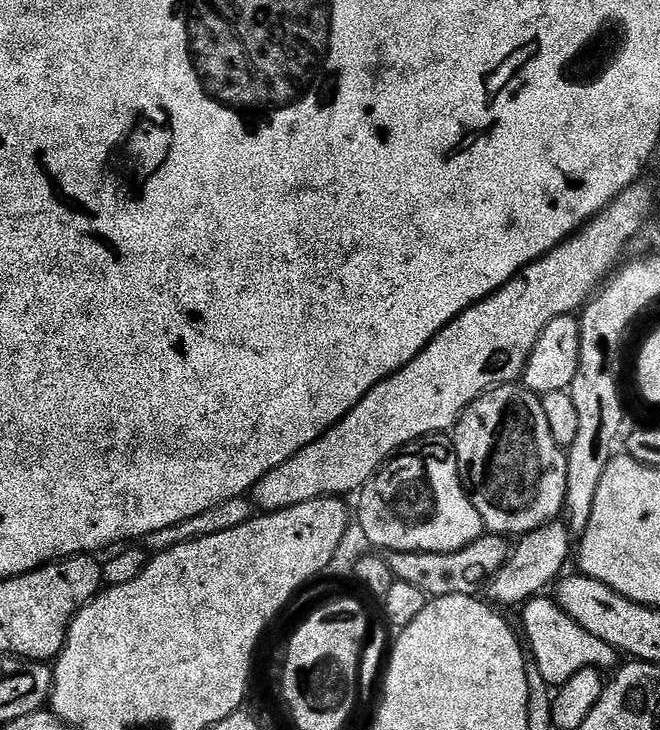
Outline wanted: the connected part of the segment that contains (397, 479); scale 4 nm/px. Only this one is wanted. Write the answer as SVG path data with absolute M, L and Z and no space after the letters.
M437 434L435 436L425 436L424 439L416 441L414 444L407 444L405 448L396 453L358 493L360 499L360 528L364 531L364 536L373 544L373 549L387 550L388 552L453 552L462 550L470 546L479 536L485 535L486 529L478 510L474 506L472 497L468 495L468 490L464 483L460 481L460 471L458 470L458 458L456 450L452 446L452 437L448 434Z

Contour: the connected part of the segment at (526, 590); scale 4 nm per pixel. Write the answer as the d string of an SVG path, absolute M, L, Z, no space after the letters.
M549 522L542 525L530 535L521 536L515 541L502 570L498 570L498 574L494 574L486 585L487 599L501 609L512 608L515 604L517 606L527 604L541 595L547 584L555 585L561 579L565 571L563 568L567 566L571 556L573 559L574 533L567 523Z

